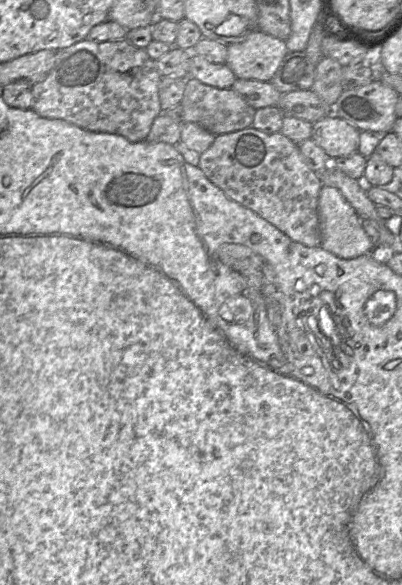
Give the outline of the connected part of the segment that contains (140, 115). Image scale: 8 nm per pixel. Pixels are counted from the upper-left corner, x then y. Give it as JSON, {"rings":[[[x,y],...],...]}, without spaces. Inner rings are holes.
{"rings":[[[87,37],[67,48],[54,51],[54,66],[42,81],[31,88],[31,109],[45,118],[62,119],[93,132],[118,134],[132,142],[147,138],[153,121],[162,113],[159,85],[163,76],[156,60],[150,58],[146,49],[134,46],[126,38],[96,42]]]}

